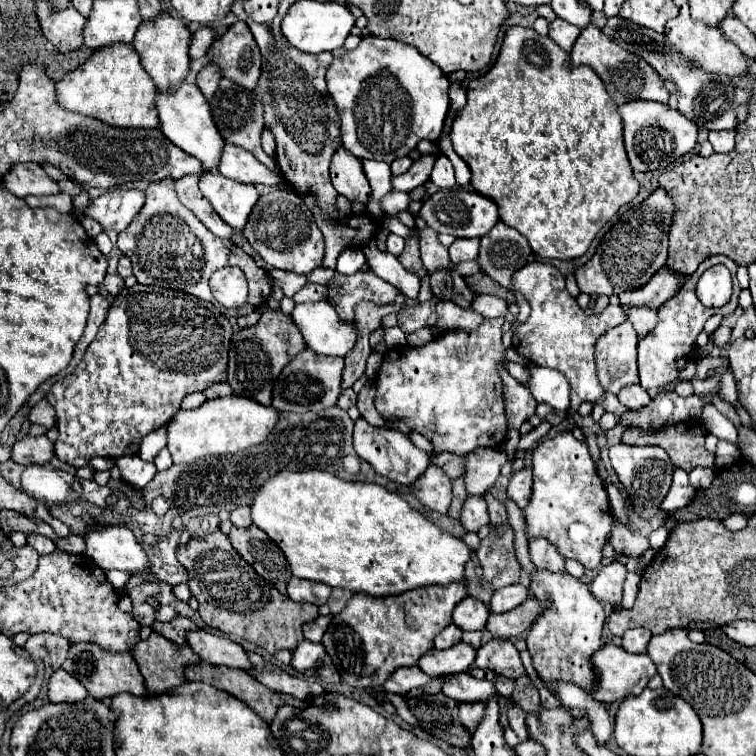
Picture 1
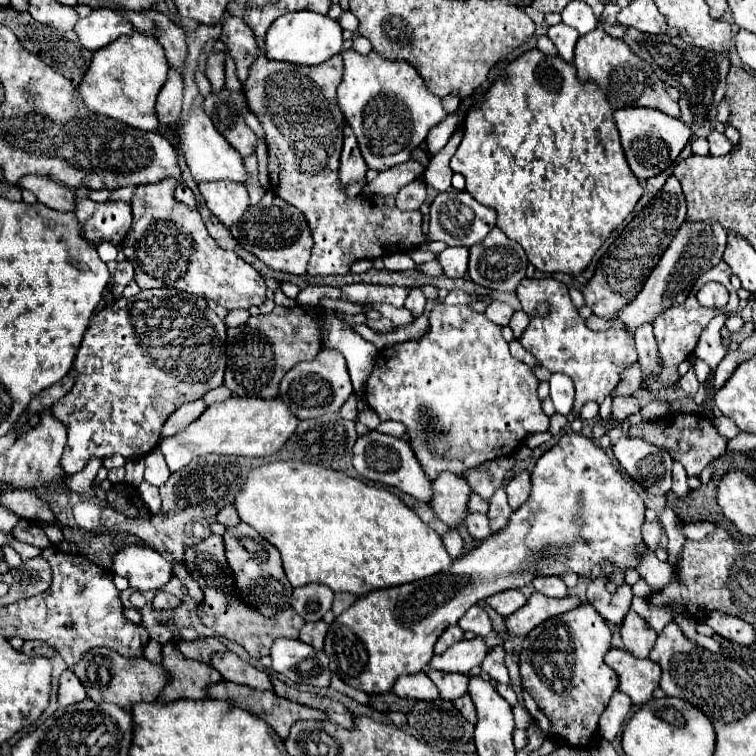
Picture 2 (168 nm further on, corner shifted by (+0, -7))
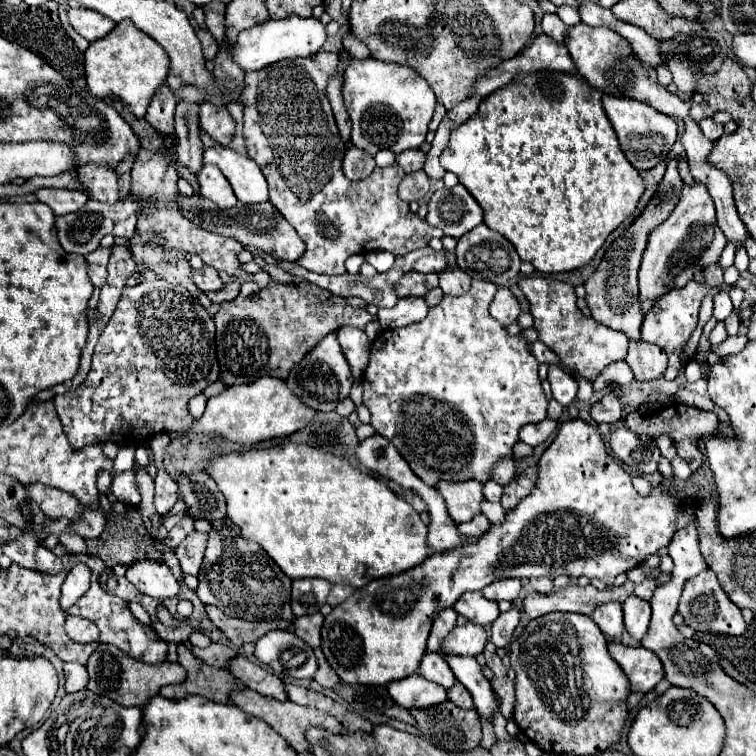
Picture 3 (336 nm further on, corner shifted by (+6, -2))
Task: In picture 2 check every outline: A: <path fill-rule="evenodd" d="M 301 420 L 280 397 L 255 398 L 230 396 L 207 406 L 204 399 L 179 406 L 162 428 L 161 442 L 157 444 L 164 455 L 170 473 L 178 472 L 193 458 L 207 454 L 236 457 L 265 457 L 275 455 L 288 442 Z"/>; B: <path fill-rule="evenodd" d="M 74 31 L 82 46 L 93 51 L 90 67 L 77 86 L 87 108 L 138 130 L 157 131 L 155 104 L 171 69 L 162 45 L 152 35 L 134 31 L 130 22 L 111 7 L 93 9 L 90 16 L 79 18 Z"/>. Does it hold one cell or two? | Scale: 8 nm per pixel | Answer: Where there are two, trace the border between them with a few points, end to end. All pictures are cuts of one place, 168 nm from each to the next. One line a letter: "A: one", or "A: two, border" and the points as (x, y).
A: two, border (207, 406), (197, 418), (183, 429), (161, 439)
B: two, border (133, 30), (128, 35), (119, 36), (114, 41), (93, 51)

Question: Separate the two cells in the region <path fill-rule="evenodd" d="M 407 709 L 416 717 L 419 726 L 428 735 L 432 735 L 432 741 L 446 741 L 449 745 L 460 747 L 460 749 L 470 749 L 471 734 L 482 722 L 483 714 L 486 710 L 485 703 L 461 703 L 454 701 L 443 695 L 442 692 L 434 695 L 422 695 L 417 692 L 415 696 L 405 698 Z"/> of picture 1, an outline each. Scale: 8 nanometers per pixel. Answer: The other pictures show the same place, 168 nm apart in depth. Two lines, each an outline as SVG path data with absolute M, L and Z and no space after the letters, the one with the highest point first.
M417 692L415 696L405 698L407 709L410 709L412 715L416 717L419 726L428 735L432 735L432 741L446 741L449 745L460 747L460 749L470 749L471 734L459 719L459 703L443 695L442 692L434 693L434 695L422 695Z
M461 703L459 704L459 719L462 726L473 734L482 722L483 714L486 710L485 703Z

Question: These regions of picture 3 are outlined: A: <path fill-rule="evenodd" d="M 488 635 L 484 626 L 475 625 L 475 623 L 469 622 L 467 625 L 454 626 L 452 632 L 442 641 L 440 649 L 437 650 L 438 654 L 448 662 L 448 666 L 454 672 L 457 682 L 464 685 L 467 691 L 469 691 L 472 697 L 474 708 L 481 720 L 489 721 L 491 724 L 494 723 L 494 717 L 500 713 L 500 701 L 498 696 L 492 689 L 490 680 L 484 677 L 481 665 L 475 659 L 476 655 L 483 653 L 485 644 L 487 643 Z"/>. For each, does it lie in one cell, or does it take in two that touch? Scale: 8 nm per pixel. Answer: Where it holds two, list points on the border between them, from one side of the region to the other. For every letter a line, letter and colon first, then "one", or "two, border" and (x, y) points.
A: two, border (474, 657), (468, 655), (449, 655), (445, 658)

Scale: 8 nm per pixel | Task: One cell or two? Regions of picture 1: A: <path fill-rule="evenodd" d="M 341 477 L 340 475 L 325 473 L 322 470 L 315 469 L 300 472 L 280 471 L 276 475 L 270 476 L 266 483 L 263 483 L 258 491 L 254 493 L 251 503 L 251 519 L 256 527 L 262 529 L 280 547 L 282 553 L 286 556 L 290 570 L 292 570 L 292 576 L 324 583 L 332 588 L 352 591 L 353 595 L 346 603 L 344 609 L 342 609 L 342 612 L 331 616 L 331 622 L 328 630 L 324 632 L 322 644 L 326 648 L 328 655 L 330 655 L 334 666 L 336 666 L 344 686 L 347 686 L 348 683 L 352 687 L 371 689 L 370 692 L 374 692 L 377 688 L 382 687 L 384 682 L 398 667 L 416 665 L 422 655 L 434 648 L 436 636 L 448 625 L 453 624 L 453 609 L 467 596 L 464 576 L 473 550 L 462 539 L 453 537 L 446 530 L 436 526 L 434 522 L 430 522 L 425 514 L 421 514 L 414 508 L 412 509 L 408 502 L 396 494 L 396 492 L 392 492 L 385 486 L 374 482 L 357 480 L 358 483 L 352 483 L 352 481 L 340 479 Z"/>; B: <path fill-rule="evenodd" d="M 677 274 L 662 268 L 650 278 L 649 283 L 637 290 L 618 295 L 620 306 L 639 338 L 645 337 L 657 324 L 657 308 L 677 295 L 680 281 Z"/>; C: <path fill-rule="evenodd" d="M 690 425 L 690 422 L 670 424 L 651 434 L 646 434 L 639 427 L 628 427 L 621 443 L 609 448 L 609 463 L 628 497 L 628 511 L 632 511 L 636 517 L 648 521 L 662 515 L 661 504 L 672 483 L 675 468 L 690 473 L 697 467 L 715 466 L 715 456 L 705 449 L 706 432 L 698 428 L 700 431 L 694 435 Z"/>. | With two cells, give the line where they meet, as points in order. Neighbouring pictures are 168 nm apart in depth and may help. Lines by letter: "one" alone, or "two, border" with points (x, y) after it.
A: two, border (463, 580), (444, 585), (420, 586), (394, 595), (374, 596), (365, 592), (353, 594)
B: two, border (623, 308), (627, 305), (647, 305), (656, 308)
C: two, border (621, 442), (633, 445), (657, 445), (669, 456), (675, 467)

